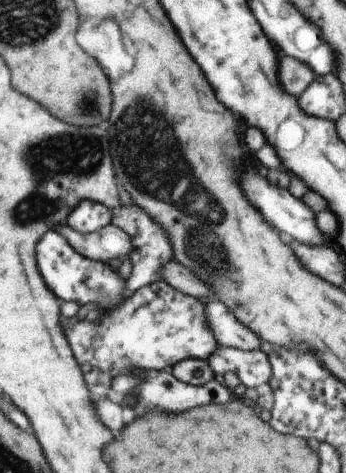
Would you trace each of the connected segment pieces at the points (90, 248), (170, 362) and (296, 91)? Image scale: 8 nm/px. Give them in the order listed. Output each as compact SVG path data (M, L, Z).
M59 225L53 229L63 235L73 248L84 258L96 262L108 263L117 258L123 261L128 258L132 248L129 236L114 225L106 225L95 233L85 235L70 230L66 225Z
M163 280L138 289L106 313L91 313L63 330L93 396L105 396L115 376L133 371L166 371L189 358L205 361L219 347L204 322L204 301L174 290Z
M289 56L281 58L281 66L277 68L277 76L281 78L281 82L279 82L281 89L285 90L287 94L295 96L295 99L311 85L309 82L314 81L313 72L305 64L301 64L299 60L289 58Z

